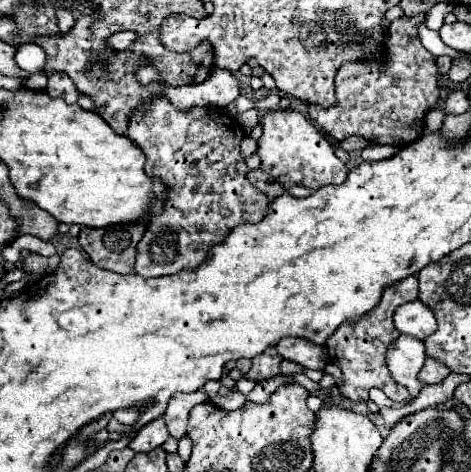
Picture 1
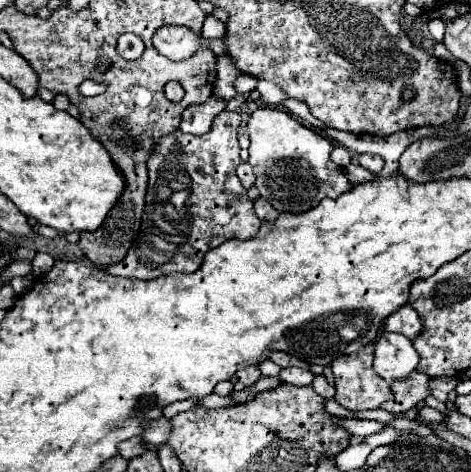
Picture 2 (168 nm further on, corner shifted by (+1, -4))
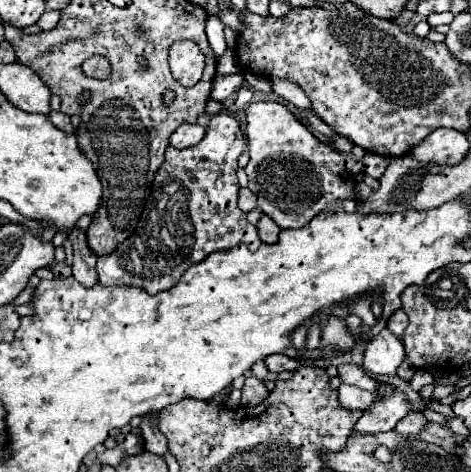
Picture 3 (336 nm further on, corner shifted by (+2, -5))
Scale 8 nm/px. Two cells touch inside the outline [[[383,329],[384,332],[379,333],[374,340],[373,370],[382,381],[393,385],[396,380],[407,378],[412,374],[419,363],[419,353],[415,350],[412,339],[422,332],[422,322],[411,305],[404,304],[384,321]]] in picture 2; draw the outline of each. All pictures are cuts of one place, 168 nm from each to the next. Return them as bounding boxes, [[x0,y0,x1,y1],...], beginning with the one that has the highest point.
[[383,304,422,339],[373,331,420,385]]

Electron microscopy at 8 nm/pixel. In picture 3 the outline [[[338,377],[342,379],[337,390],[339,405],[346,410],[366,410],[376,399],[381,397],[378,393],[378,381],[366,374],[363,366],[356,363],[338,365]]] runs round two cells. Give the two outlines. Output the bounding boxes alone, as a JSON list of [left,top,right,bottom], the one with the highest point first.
[[337,363,378,392],[337,385,381,410]]

